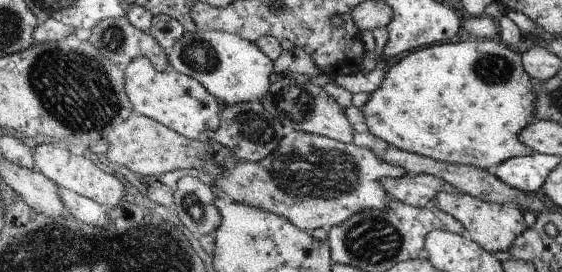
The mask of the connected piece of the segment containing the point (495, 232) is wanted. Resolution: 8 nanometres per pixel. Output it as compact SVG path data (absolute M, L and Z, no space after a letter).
M457 191L452 194L438 193L432 204L460 221L468 231L467 237L471 237L475 243L492 254L497 251L509 251L515 238L527 229L523 220L523 211L509 204L484 202L472 195Z

